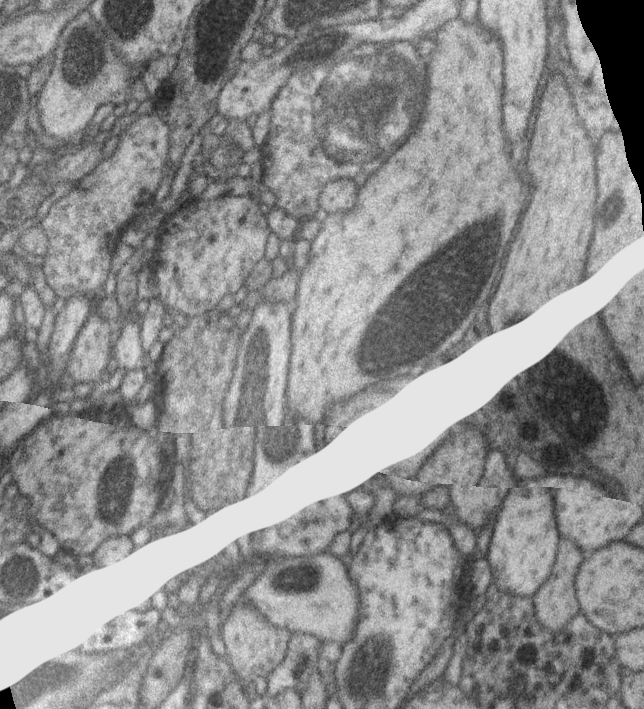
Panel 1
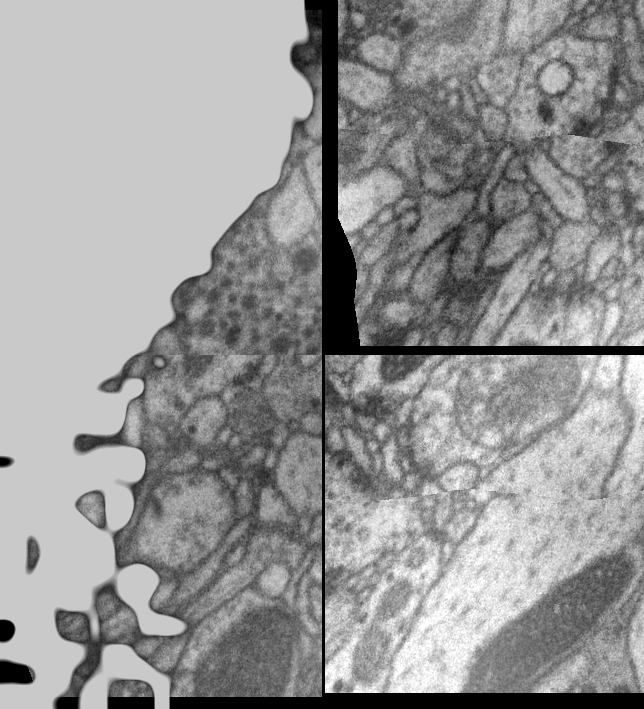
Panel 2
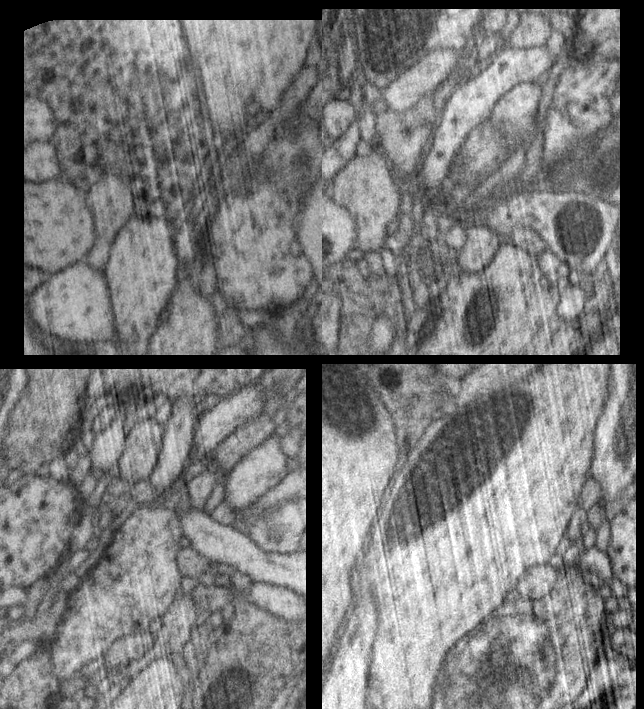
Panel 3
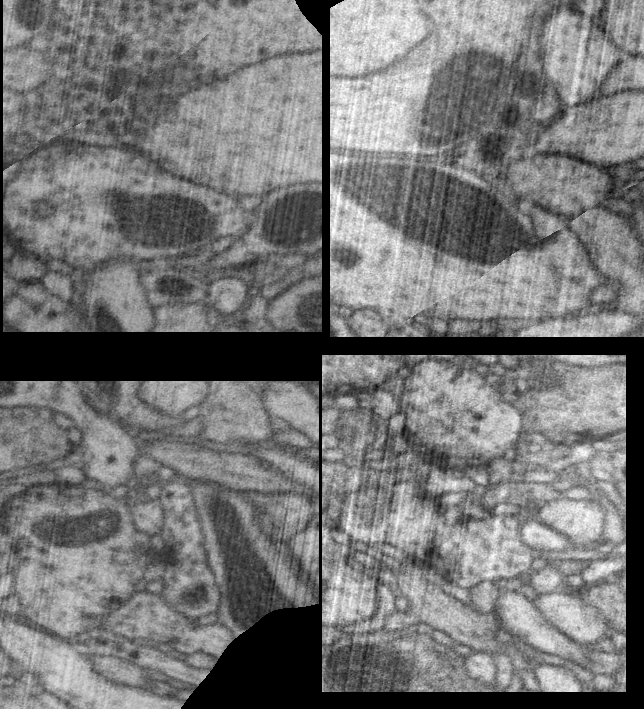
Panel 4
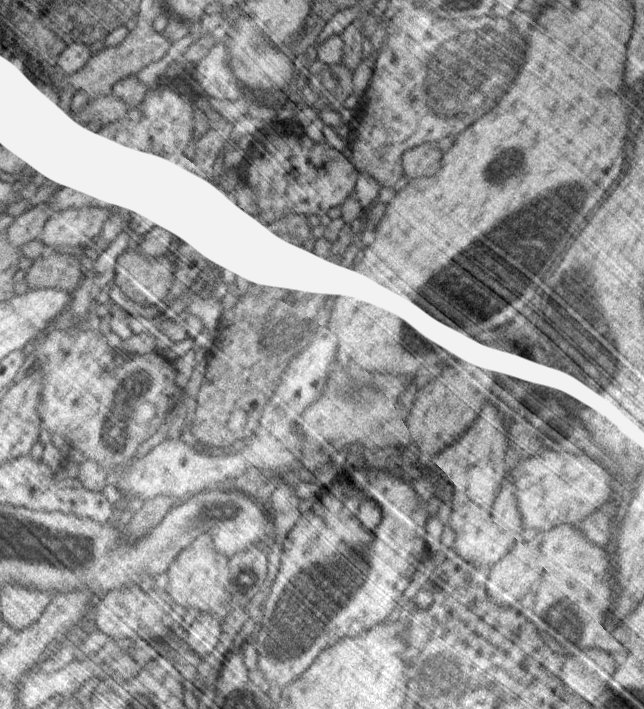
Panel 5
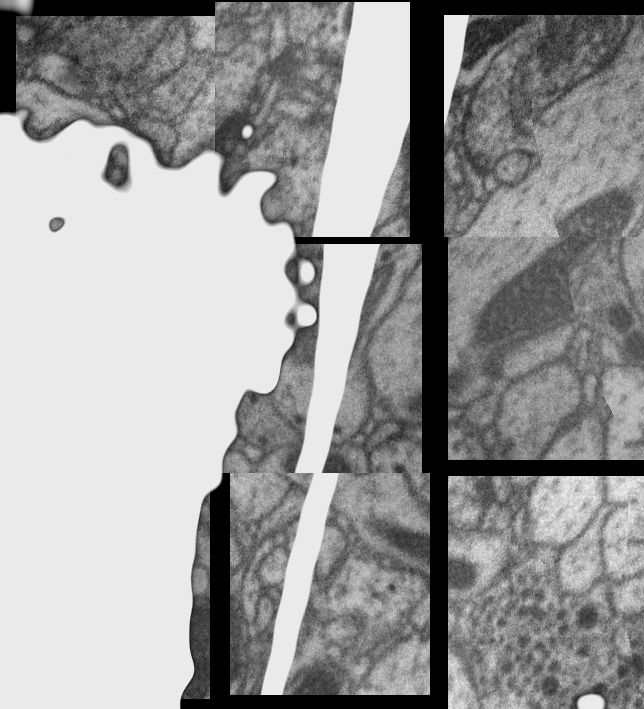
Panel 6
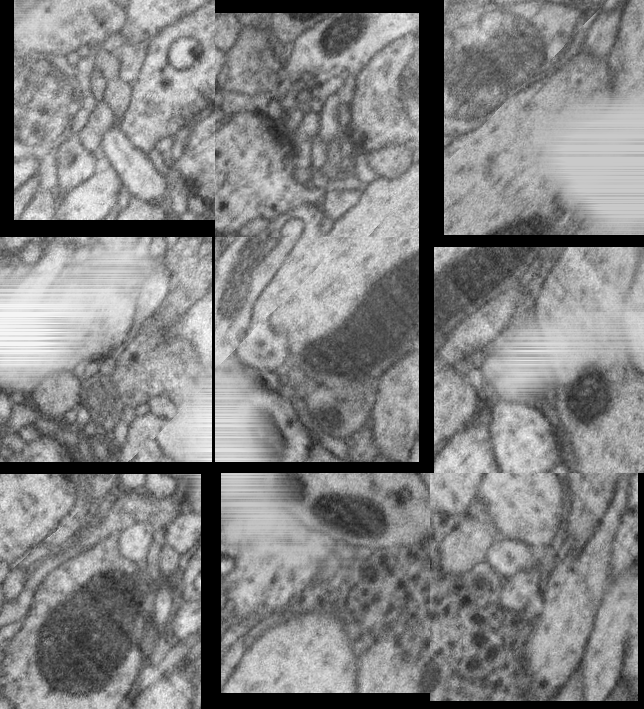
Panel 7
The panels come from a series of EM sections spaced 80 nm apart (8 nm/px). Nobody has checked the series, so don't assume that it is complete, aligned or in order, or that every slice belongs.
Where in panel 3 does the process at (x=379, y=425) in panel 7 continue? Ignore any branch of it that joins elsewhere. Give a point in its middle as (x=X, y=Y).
(x=187, y=337)

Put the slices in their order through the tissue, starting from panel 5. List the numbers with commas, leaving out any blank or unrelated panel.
5, 4, 1, 3, 6, 2, 7

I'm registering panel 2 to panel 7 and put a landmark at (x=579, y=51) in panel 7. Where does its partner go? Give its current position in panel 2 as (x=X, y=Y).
(x=583, y=402)

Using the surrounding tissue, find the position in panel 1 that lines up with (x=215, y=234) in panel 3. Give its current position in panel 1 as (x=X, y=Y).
(x=452, y=593)

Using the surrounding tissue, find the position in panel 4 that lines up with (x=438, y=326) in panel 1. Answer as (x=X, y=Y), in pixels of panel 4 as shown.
(x=467, y=197)

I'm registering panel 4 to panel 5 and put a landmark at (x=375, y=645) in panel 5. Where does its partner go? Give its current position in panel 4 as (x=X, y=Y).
(x=150, y=142)

